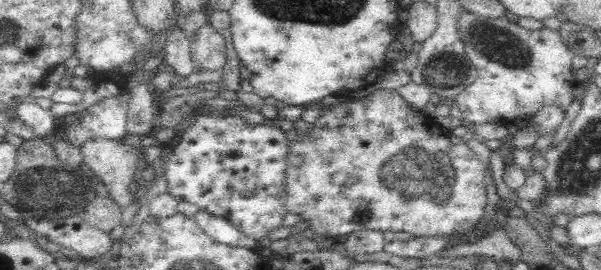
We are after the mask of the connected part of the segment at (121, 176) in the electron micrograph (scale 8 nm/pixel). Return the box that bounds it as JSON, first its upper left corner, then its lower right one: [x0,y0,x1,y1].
[80,140,142,207]

